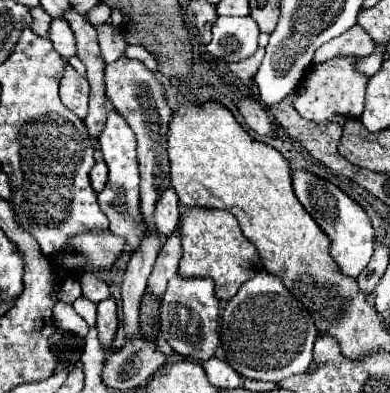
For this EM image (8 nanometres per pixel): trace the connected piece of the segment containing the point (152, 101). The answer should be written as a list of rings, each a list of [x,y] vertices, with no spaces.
[[[120,58],[114,64],[106,66],[106,96],[114,104],[114,108],[124,116],[128,126],[134,130],[136,140],[138,140],[138,162],[140,162],[140,206],[144,220],[148,224],[148,230],[152,232],[154,220],[152,212],[156,206],[156,200],[160,194],[170,186],[170,168],[168,168],[168,154],[166,154],[166,132],[168,132],[168,122],[172,116],[172,110],[168,106],[168,98],[164,94],[162,82],[156,78],[152,70],[148,70],[140,60],[132,58]]]

